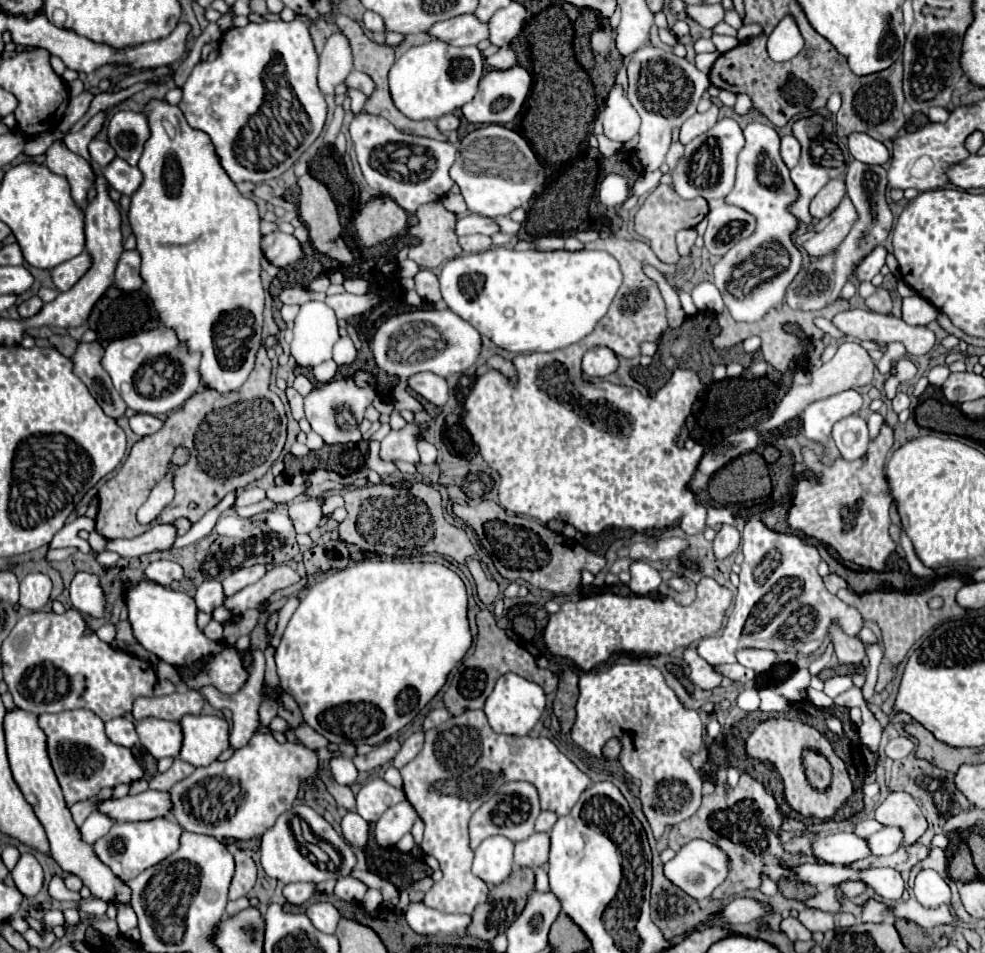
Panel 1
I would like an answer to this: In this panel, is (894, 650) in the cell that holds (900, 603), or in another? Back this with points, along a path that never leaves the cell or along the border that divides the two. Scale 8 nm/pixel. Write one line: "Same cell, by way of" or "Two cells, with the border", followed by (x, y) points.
Same cell, by way of (901, 627)

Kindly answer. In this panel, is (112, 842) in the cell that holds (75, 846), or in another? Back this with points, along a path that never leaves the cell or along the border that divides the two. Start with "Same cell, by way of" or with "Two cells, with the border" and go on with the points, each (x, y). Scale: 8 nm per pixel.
Two cells, with the border (92, 844), (97, 857), (107, 867), (110, 867), (115, 875), (118, 875), (123, 881), (127, 882)

